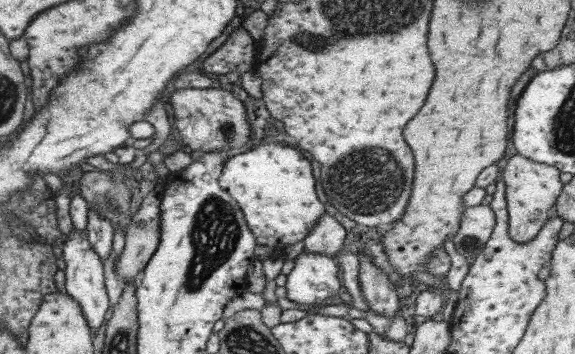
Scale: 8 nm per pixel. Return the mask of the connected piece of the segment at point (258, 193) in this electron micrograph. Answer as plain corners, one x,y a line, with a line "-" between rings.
277,141
264,142
260,146
229,157
219,176
219,185
239,204
250,230
255,234
259,252
268,248
269,256
272,257
274,255
284,258
282,254
285,249
302,240
311,231
315,222
326,213
314,189
316,180
312,175
310,161
306,160
300,149
278,144

